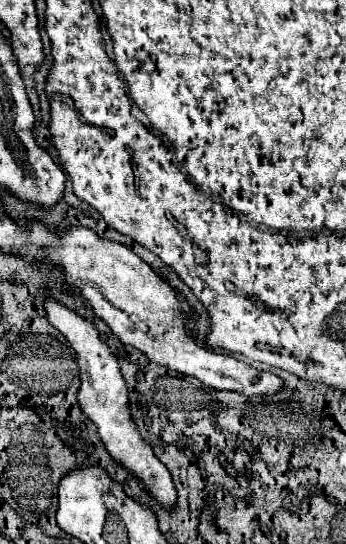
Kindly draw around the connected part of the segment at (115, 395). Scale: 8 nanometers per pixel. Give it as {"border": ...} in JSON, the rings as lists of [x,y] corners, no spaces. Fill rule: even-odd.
{"border":[[[48,299],[46,311],[48,311],[48,321],[66,335],[72,349],[76,351],[76,359],[80,367],[80,381],[82,381],[80,391],[78,391],[78,403],[82,411],[98,425],[98,435],[102,443],[106,445],[108,453],[112,455],[114,461],[118,461],[122,467],[132,471],[162,505],[172,507],[176,501],[176,489],[174,489],[170,471],[154,457],[150,445],[142,441],[136,425],[130,421],[128,391],[120,375],[120,365],[116,357],[112,355],[108,345],[98,339],[98,331],[92,327],[92,323],[84,321],[80,315],[76,315],[68,307],[58,305],[54,299]]]}

